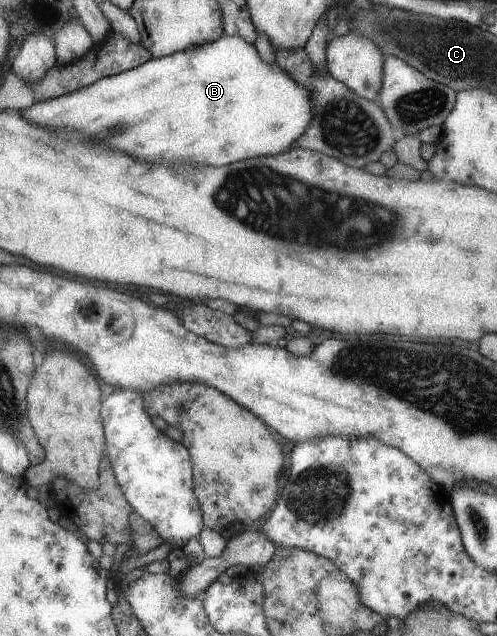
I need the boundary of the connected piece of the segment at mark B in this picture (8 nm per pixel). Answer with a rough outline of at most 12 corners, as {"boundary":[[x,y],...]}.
{"boundary":[[222,35],[24,116],[136,160],[293,146],[310,88]]}

